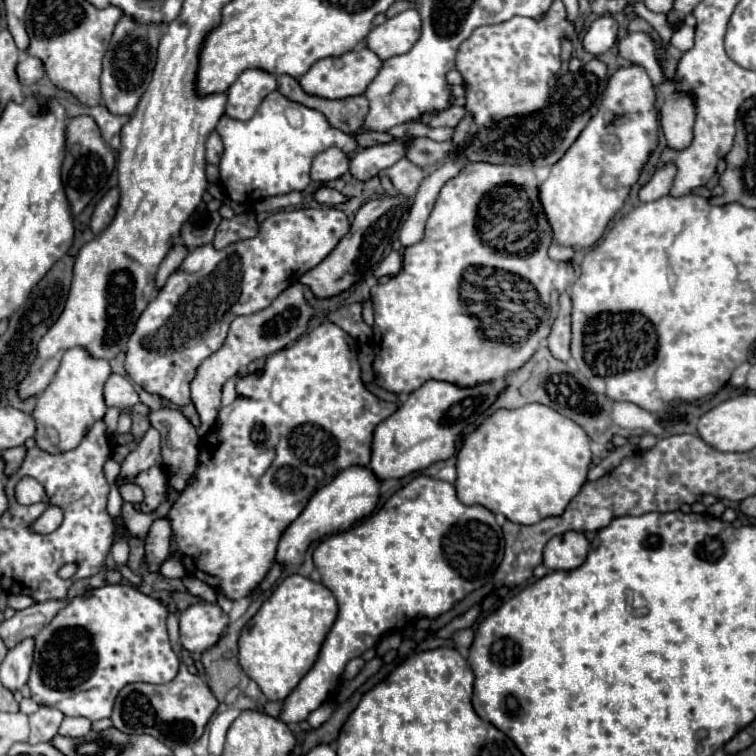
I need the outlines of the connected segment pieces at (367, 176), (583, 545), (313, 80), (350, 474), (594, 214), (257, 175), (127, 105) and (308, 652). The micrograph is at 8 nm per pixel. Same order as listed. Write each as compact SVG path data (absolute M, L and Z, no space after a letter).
M397 138L391 144L377 144L365 150L359 150L349 162L349 174L355 180L371 180L381 170L393 166L399 158L403 158L407 138Z
M565 532L553 536L543 550L543 564L549 570L575 570L589 552L589 542L581 532Z
M359 46L357 50L351 50L343 56L333 56L333 58L323 58L317 64L311 66L311 70L299 78L301 86L305 88L305 92L321 96L321 98L349 98L349 96L359 96L367 90L367 86L373 82L373 78L379 74L383 62L367 48L367 46Z
M349 466L343 472L339 472L333 482L325 484L319 488L313 498L309 500L307 508L299 514L299 518L283 532L277 548L277 562L289 566L289 564L299 564L303 562L303 556L307 548L311 546L313 540L321 540L327 534L349 530L357 520L369 516L377 502L379 502L379 490L381 490L381 480L373 474L371 468L365 466Z
M641 64L619 66L607 80L603 102L599 112L589 120L581 136L565 152L565 156L551 166L549 178L541 184L541 204L545 208L547 220L553 228L553 236L561 246L593 246L605 232L609 220L623 206L629 196L631 186L639 180L643 166L647 164L651 152L659 144L659 118L655 106L655 88Z
M279 90L263 98L251 120L241 122L223 116L217 124L217 134L225 146L219 162L221 184L227 196L241 204L255 204L261 198L281 196L293 190L303 192L309 186L309 164L317 152L331 146L337 146L345 154L357 150L357 140L351 134L339 132L321 112L285 98Z
M123 16L119 24L115 26L113 38L109 42L107 54L103 58L103 74L101 74L101 92L103 92L103 104L111 114L127 114L131 116L139 104L139 98L143 96L145 88L149 86L155 58L157 58L157 46L159 38L163 34L163 26L155 24L137 24L129 16Z
M287 576L263 602L239 638L239 664L255 680L267 700L285 700L309 672L325 636L337 618L337 600L329 588L311 578Z

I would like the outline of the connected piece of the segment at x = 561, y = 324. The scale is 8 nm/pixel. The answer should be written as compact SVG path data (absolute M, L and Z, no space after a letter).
M563 292L559 296L559 316L551 328L551 334L547 336L549 350L559 360L569 360L569 340L571 340L571 298Z

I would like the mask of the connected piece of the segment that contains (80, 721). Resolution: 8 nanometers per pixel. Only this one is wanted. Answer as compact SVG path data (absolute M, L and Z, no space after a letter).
M65 718L61 722L59 734L61 736L85 736L85 732L91 730L91 722L87 718Z

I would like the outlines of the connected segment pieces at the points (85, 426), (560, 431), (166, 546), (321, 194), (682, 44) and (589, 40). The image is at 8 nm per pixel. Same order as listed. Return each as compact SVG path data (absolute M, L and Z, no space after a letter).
M71 348L65 352L59 370L51 384L39 394L35 406L35 422L37 422L37 446L47 452L65 452L75 448L81 442L81 436L93 426L95 420L101 420L107 412L103 402L103 384L111 376L109 360L93 358L85 348Z
M525 404L515 410L497 410L475 432L471 432L457 452L457 496L463 504L481 504L493 514L503 514L517 524L535 524L543 518L561 516L567 504L579 494L591 466L589 436L579 424L561 416L545 404Z
M165 516L155 518L145 538L145 564L149 572L159 572L171 552L171 524Z
M321 186L321 188L317 190L315 200L321 202L321 204L331 204L331 206L337 206L337 204L347 202L347 198L345 198L341 192L337 192L337 190L333 190L333 188L327 188L327 186Z
M685 24L671 38L671 44L683 52L693 48L693 42L695 42L695 30L691 26L685 26Z
M601 16L593 20L593 24L583 36L583 48L593 56L601 56L617 42L617 30L619 24L611 16Z

